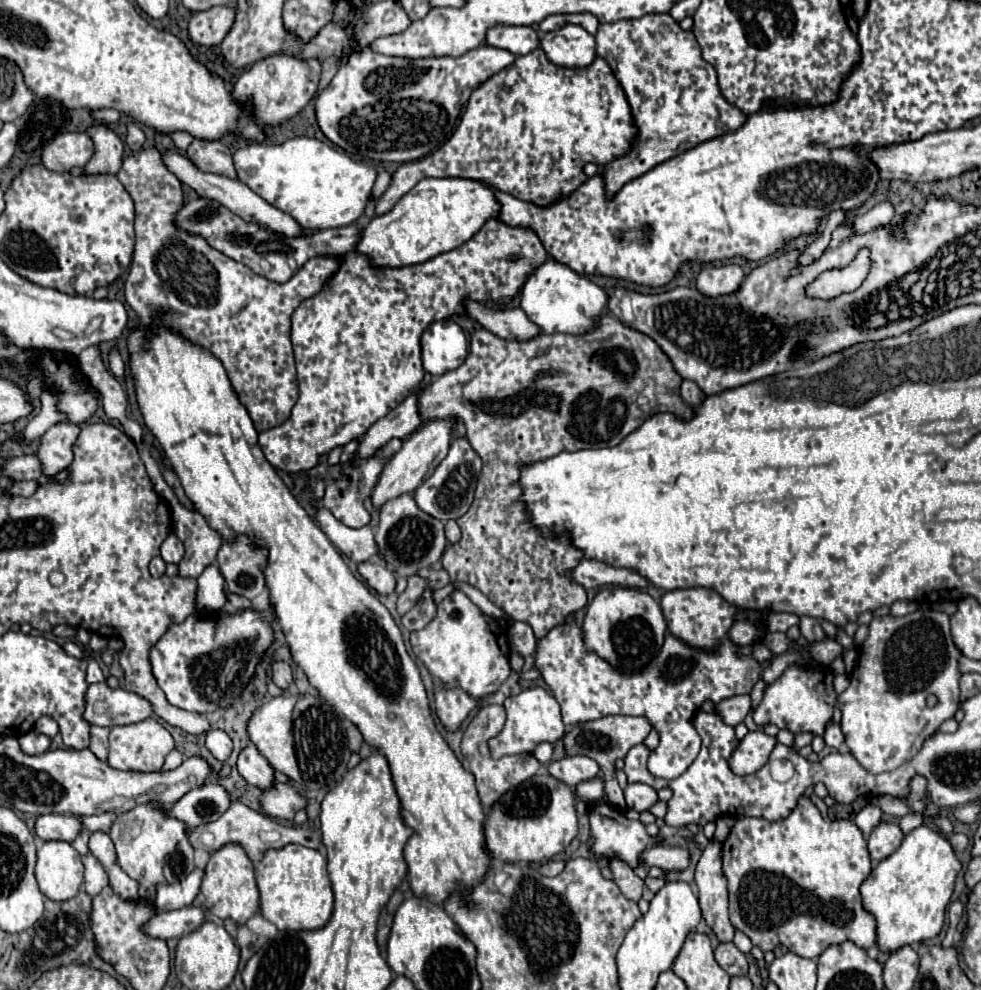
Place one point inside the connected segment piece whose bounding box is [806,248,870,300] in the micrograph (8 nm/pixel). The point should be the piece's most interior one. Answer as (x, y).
(830, 284)

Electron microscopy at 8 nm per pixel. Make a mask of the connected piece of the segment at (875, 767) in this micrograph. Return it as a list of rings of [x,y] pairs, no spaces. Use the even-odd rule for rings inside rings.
[[[916,610],[902,618],[882,616],[870,622],[870,634],[866,642],[858,648],[858,662],[850,674],[850,686],[838,696],[838,708],[842,710],[842,732],[846,744],[854,758],[872,774],[898,768],[902,762],[910,760],[924,744],[924,740],[938,730],[944,720],[954,718],[960,702],[960,652],[950,636],[950,616],[938,610]],[[936,694],[938,704],[934,708],[926,706],[926,696]]]

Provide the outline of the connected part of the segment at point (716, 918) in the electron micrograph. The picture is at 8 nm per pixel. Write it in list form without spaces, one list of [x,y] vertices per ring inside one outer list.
[[[710,840],[696,866],[696,888],[706,924],[720,942],[732,942],[734,926],[728,920],[728,890],[720,858],[720,842]]]

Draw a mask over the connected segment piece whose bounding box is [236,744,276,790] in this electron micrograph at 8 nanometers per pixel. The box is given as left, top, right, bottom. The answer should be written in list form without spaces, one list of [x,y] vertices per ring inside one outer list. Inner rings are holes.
[[[248,744],[248,748],[240,752],[236,766],[238,766],[238,772],[244,776],[244,780],[250,786],[256,786],[258,790],[270,788],[270,784],[276,782],[274,768],[268,764],[268,760],[262,754],[258,754],[254,744]]]

